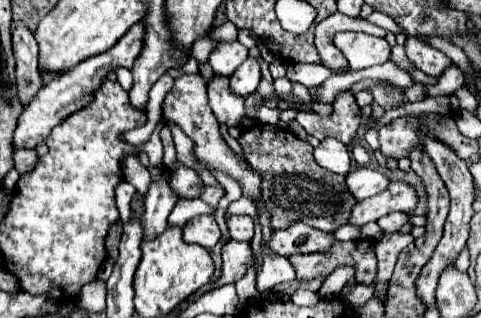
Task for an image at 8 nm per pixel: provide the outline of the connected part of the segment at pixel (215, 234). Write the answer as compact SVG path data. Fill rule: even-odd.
M212 214L194 216L190 222L186 222L182 230L184 230L184 240L188 244L198 244L206 250L212 250L220 240L220 228Z

